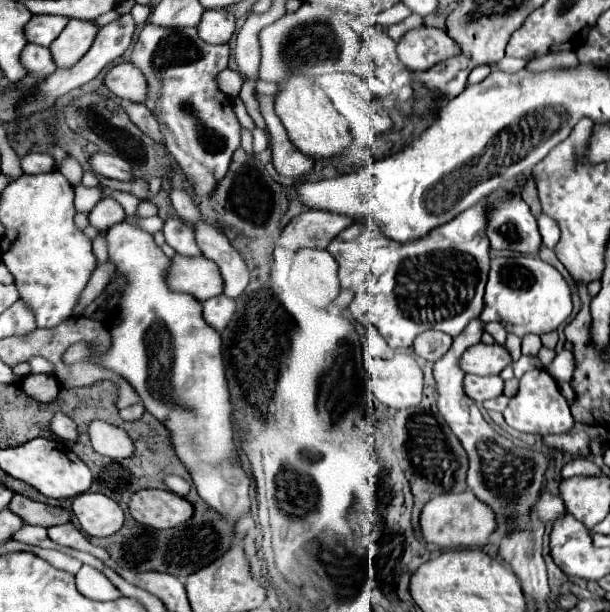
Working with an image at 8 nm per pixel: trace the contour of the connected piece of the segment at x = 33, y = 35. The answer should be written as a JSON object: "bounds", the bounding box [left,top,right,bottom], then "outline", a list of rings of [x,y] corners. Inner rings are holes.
{"bounds":[27,16,67,46],"outline":[[[33,16],[27,24],[27,40],[39,46],[51,46],[51,42],[67,26],[65,16]]]}

